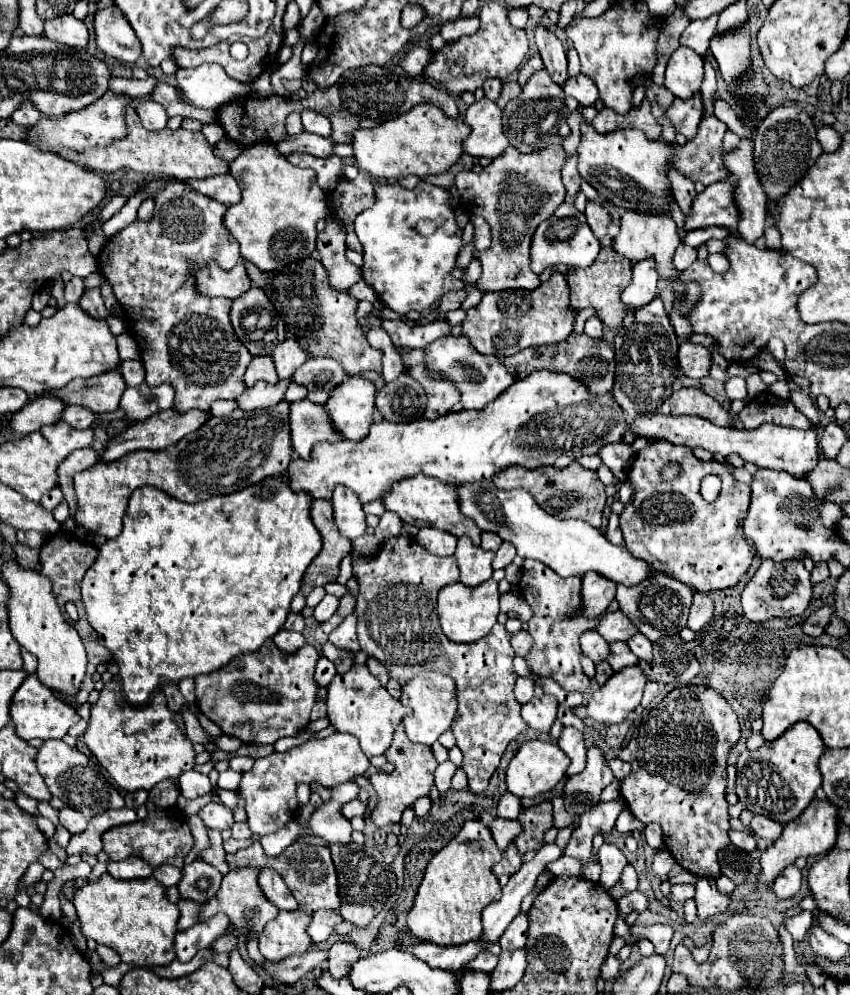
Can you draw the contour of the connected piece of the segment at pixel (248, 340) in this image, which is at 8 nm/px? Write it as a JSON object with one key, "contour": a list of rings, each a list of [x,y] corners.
{"contour":[[[251,287],[233,301],[231,325],[251,355],[271,355],[275,345],[285,341],[287,335],[273,303],[257,287]]]}

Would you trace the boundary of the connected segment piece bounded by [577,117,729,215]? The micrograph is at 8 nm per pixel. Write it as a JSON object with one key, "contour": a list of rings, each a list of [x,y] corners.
{"contour":[[[703,117],[695,139],[685,145],[667,145],[663,139],[649,141],[639,129],[619,129],[607,135],[597,135],[597,131],[583,123],[581,125],[581,145],[579,145],[579,173],[581,177],[599,191],[607,201],[615,203],[625,211],[637,213],[669,213],[669,199],[673,195],[671,183],[667,179],[669,163],[685,175],[689,181],[711,185],[729,177],[729,171],[723,163],[721,141],[727,131],[727,125],[717,117]]]}

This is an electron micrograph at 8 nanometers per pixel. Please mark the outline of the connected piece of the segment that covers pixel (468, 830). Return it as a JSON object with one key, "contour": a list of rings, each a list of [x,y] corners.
{"contour":[[[479,819],[465,821],[461,831],[439,853],[435,853],[435,857],[429,861],[429,865],[425,869],[425,877],[423,877],[419,891],[417,891],[417,897],[415,897],[415,905],[407,915],[409,931],[419,941],[429,941],[429,943],[437,943],[437,945],[461,945],[465,941],[479,939],[481,929],[483,929],[481,911],[489,903],[493,903],[501,897],[501,885],[493,873],[493,865],[497,861],[501,861],[501,857],[503,857],[503,851],[493,841],[489,827],[483,825]]]}

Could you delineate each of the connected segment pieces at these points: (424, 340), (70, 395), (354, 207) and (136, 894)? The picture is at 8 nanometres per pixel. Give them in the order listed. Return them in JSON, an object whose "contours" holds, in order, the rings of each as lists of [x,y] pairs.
{"contours":[[[[397,319],[397,321],[383,321],[381,327],[389,333],[393,345],[411,347],[411,349],[415,347],[423,349],[425,345],[433,343],[435,339],[451,333],[451,323],[447,319],[437,319],[427,325],[409,325]]],[[[101,373],[91,379],[73,379],[69,385],[47,391],[61,399],[65,405],[81,405],[95,415],[111,413],[119,407],[121,395],[125,391],[125,381],[121,373]]],[[[361,171],[355,181],[341,179],[337,189],[329,195],[329,207],[333,215],[347,229],[347,247],[355,251],[361,251],[361,243],[355,237],[353,221],[361,211],[373,207],[373,203],[375,203],[375,185],[369,173],[365,171]]],[[[103,873],[95,883],[87,883],[75,891],[73,905],[81,919],[83,935],[115,949],[123,963],[131,967],[165,967],[175,959],[173,939],[177,933],[179,907],[167,899],[165,885],[157,879],[147,877],[121,881]]]]}

